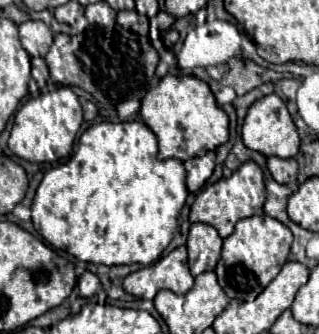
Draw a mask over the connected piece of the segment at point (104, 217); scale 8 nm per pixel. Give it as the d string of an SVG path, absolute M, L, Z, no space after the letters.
M142 120L100 122L82 132L74 154L66 162L44 174L32 202L32 222L48 244L78 260L106 266L152 264L170 244L186 196L184 164L176 158L158 158L158 138Z

